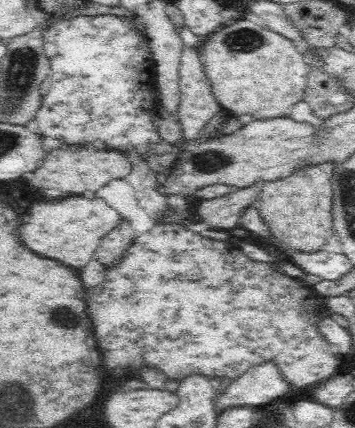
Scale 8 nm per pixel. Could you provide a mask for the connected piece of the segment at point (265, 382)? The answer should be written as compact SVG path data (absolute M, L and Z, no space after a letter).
M259 366L245 372L239 380L231 381L225 394L217 395L216 406L219 411L227 405L248 404L262 406L275 398L284 396L291 390L282 380L277 380L277 374L269 370L269 366Z

